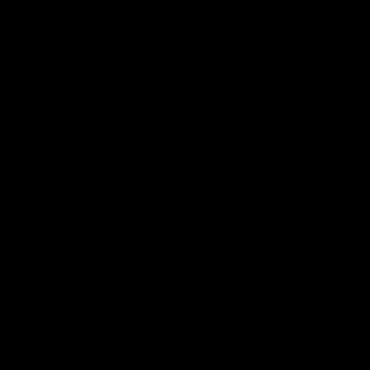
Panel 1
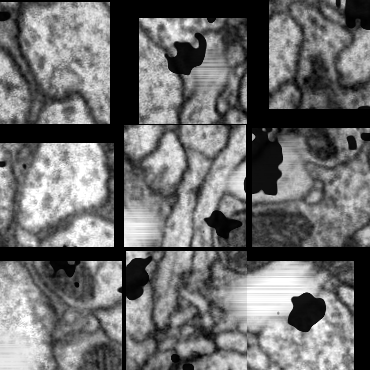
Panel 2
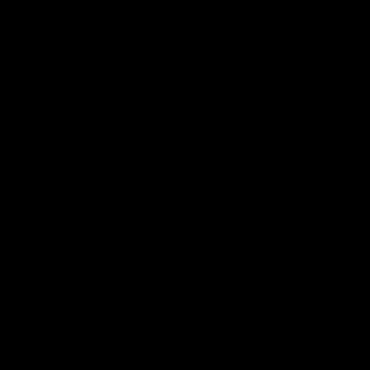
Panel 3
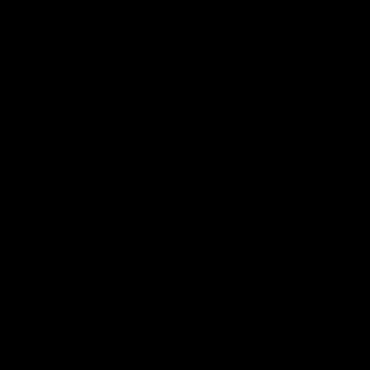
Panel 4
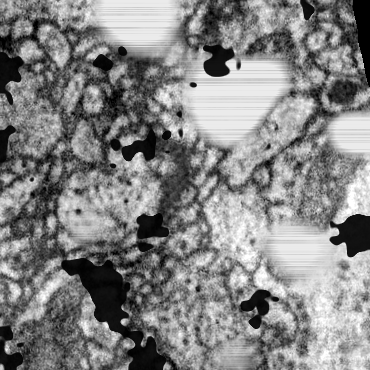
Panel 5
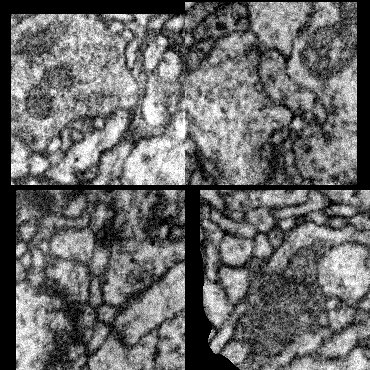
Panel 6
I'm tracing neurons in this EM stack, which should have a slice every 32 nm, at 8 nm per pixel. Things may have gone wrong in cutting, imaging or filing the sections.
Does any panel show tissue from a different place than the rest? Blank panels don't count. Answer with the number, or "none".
2

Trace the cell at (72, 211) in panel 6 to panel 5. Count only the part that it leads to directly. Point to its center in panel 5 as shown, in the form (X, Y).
(175, 56)

